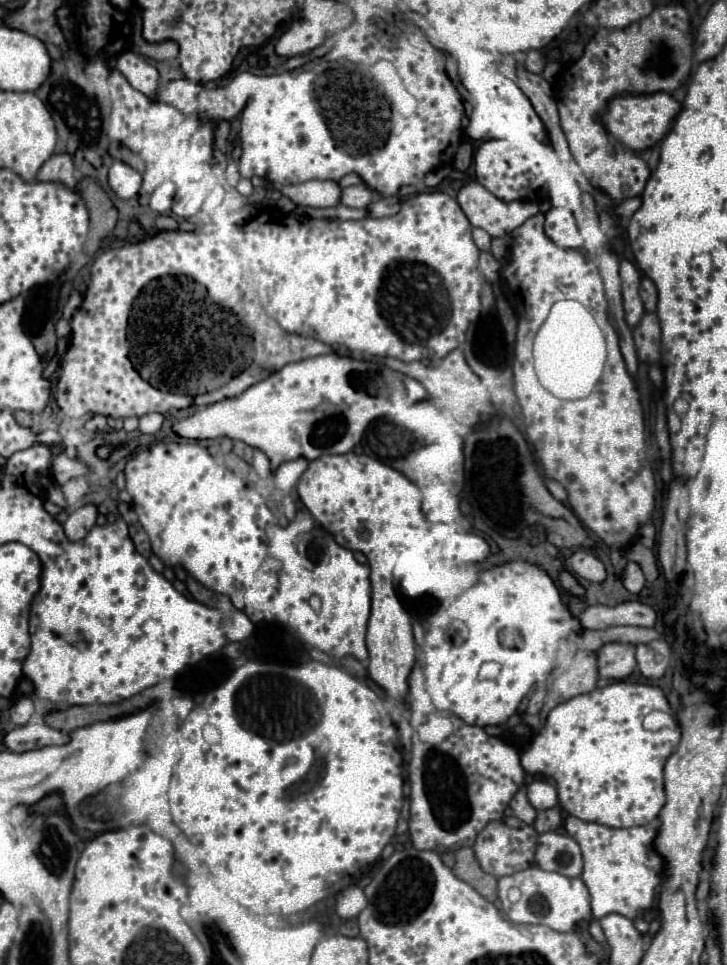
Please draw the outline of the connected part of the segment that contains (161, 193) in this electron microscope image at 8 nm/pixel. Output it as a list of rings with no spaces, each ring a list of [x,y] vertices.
[[[165,182],[165,184],[161,184],[161,186],[151,194],[149,208],[151,208],[155,214],[169,212],[169,210],[171,210],[171,204],[173,204],[173,196],[175,196],[175,186],[173,186],[171,182]]]

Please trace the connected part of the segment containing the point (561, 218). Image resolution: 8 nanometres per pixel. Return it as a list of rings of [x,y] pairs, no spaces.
[[[551,208],[545,214],[545,234],[561,248],[583,248],[575,216],[567,208]]]

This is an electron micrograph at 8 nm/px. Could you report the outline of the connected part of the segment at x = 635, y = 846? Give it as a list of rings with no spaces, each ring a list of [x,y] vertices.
[[[567,816],[565,830],[575,838],[583,852],[581,880],[591,894],[591,920],[601,920],[607,914],[621,914],[629,920],[637,920],[653,906],[657,886],[663,884],[667,868],[665,858],[655,850],[655,826],[611,830],[607,826],[579,822],[579,818]]]

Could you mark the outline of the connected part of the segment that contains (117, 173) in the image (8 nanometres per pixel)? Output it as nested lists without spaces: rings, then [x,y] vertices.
[[[117,160],[113,162],[113,166],[109,168],[109,184],[113,188],[113,192],[119,198],[133,198],[139,194],[141,188],[141,174],[135,172],[131,166],[127,166],[125,162]]]

